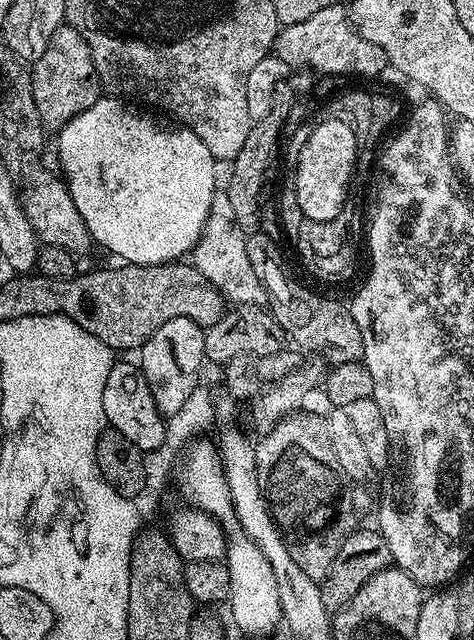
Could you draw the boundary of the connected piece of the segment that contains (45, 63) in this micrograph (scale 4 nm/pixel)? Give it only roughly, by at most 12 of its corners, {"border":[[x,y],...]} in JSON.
{"border":[[62,26],[31,65],[34,106],[59,130],[101,99],[90,46]]}

